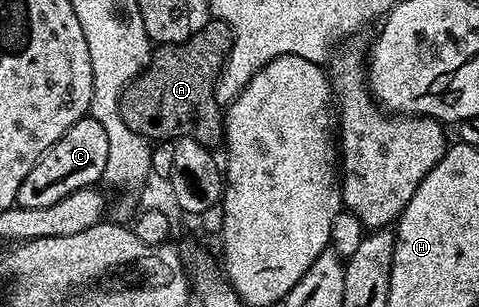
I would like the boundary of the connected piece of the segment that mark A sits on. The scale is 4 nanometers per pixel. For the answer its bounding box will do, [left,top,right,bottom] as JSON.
[120,19,232,150]

